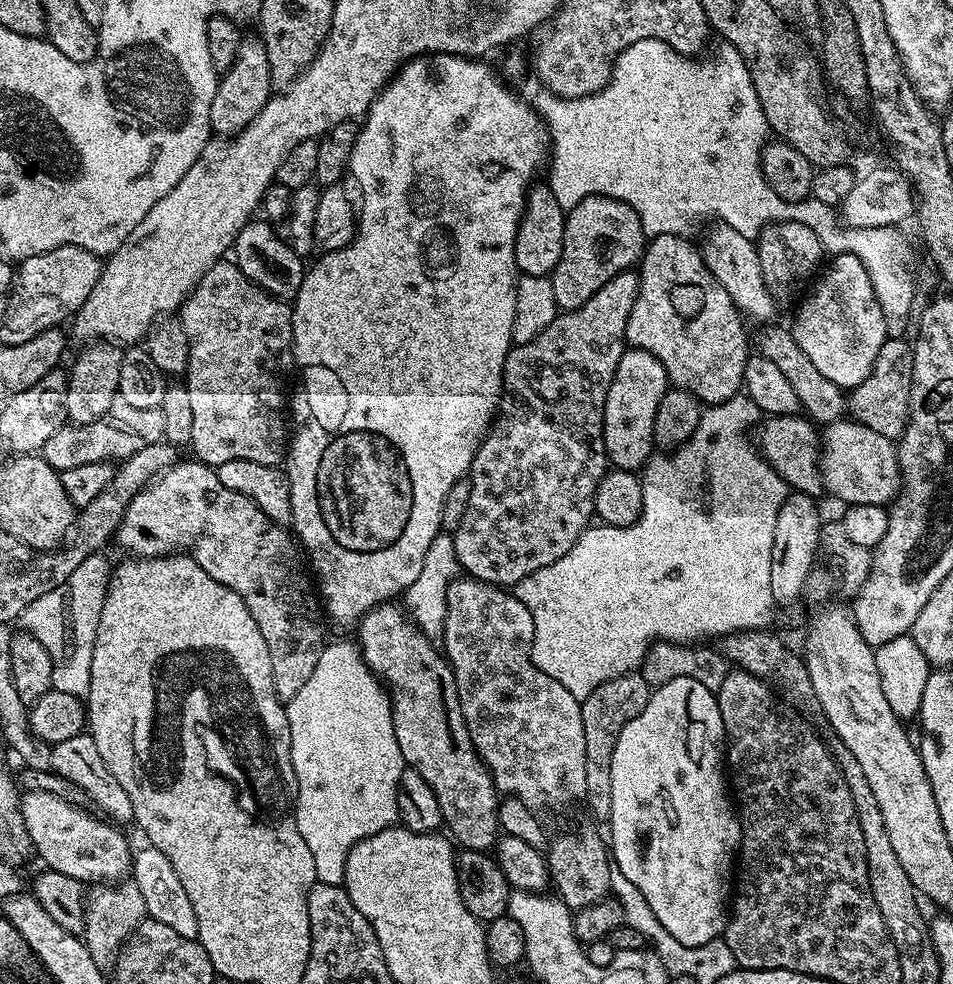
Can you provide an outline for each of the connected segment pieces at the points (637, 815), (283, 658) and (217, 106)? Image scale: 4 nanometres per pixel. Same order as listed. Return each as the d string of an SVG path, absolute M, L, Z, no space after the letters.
M674 678L673 681L666 682L660 687L653 687L648 701L646 702L646 706L642 706L642 714L638 714L638 718L630 718L630 722L626 722L626 726L622 726L622 730L616 739L614 754L612 755L612 761L610 762L610 818L606 822L606 828L608 828L609 834L612 835L612 844L610 840L611 859L618 864L618 870L622 870L623 874L626 874L626 877L630 878L635 886L638 886L643 897L649 902L649 908L654 912L654 917L658 918L662 926L664 926L666 930L678 940L678 942L684 943L687 947L702 946L703 943L710 942L712 939L719 937L721 933L723 933L724 926L727 924L730 915L730 873L733 871L734 865L737 863L740 850L740 818L737 809L734 807L733 801L730 799L730 792L726 787L726 776L722 771L722 749L725 747L725 744L726 741L724 739L724 727L722 726L722 714L718 710L715 691L707 689L706 686L702 686L702 683L695 681L694 678Z
M199 462L191 463L173 464L167 472L160 473L133 498L122 518L120 529L116 532L115 543L120 543L128 554L136 558L170 556L186 550L187 555L193 556L198 566L202 566L202 570L210 574L210 578L234 590L234 594L238 594L242 602L246 602L246 610L254 614L254 622L258 622L258 630L262 630L262 638L266 638L266 646L270 646L270 662L274 666L274 690L278 698L281 702L290 701L309 680L318 662L318 654L322 654L326 643L322 604L306 571L301 549L287 527L266 518L266 514L262 514L262 510L258 510L258 506L250 498L222 486L215 467Z
M244 38L238 46L238 54L234 58L234 64L230 66L228 72L223 73L216 81L214 102L210 102L210 122L212 123L213 133L220 138L231 138L238 135L243 128L250 126L250 122L254 122L254 118L258 118L262 106L266 106L266 102L273 95L274 85L272 83L272 75L270 74L270 62L266 58L264 43L259 38L252 38L252 40Z

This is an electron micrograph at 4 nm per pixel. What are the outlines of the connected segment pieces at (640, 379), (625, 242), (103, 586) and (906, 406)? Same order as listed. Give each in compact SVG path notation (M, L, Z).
M629 347L624 351L614 370L604 407L604 445L615 467L636 472L648 463L654 452L654 414L658 414L658 402L662 402L669 387L666 370L656 356L641 348Z
M591 196L569 209L564 217L562 258L558 258L558 266L550 277L557 309L573 312L590 302L610 278L629 271L643 257L645 247L642 222L626 202L609 196Z
M95 552L86 558L62 588L32 602L22 617L25 631L36 637L50 654L53 689L81 698L87 697L89 692L94 638L110 582L110 568L108 572L108 562L103 556L103 553Z
M904 338L885 340L882 350L878 350L878 358L863 382L851 389L846 396L846 408L851 419L857 424L874 430L874 434L882 434L882 438L899 441L908 425L910 410L910 386L914 374L913 345L907 344Z

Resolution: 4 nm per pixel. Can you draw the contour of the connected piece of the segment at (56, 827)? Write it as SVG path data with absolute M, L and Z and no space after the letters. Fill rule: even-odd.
M42 790L25 791L20 813L26 822L35 855L44 859L45 869L70 874L70 878L83 880L88 886L123 881L131 873L134 848L128 845L119 827L99 815L91 816L86 809Z

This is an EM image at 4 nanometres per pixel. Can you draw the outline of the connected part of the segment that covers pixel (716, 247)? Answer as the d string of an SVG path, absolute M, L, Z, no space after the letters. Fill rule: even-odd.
M723 223L713 228L716 229L709 234L708 245L703 245L702 248L710 274L718 278L718 286L722 286L726 294L730 294L736 309L749 321L770 319L778 311L778 305L770 290L766 290L766 282L762 278L762 262L758 262L756 244Z

